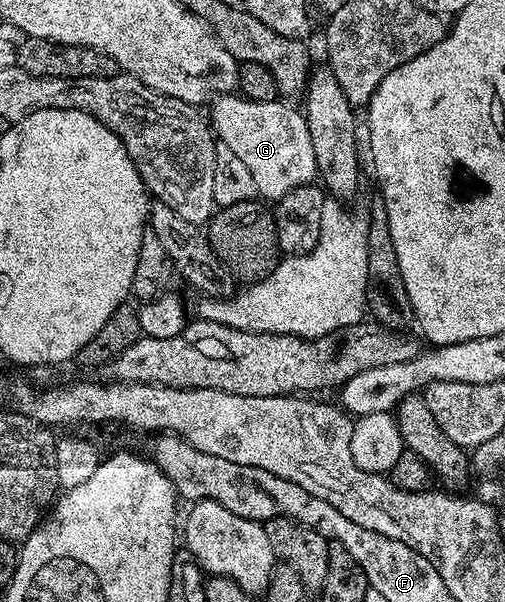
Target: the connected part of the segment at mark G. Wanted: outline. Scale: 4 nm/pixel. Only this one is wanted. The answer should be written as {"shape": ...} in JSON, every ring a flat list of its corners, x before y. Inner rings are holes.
{"shape":[[236,93,218,95,210,103,209,125,218,141,229,144,245,168,253,172,260,199,278,200,299,186,314,183,317,178,313,140,309,140,309,124,302,109,290,110,286,101,254,102]]}

